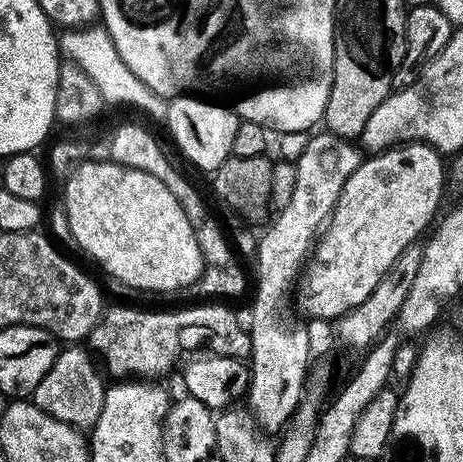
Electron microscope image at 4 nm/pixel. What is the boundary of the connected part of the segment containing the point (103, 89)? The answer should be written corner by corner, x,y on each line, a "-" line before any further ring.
91,26
84,29
70,29
66,31
67,40
60,41
60,51
70,60
85,70
89,80
97,86
106,105
129,104
141,108
151,117
162,121
167,116
168,101
149,90
147,86
121,61
121,56
113,45
113,40
105,29
101,32
93,31

